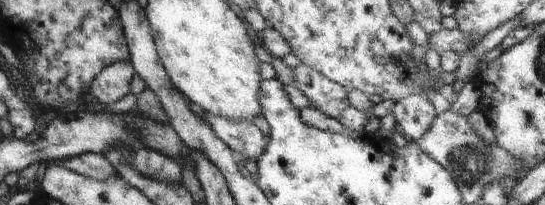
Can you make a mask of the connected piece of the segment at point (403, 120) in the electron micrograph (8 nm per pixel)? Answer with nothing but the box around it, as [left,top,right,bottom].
[392,95,437,142]

